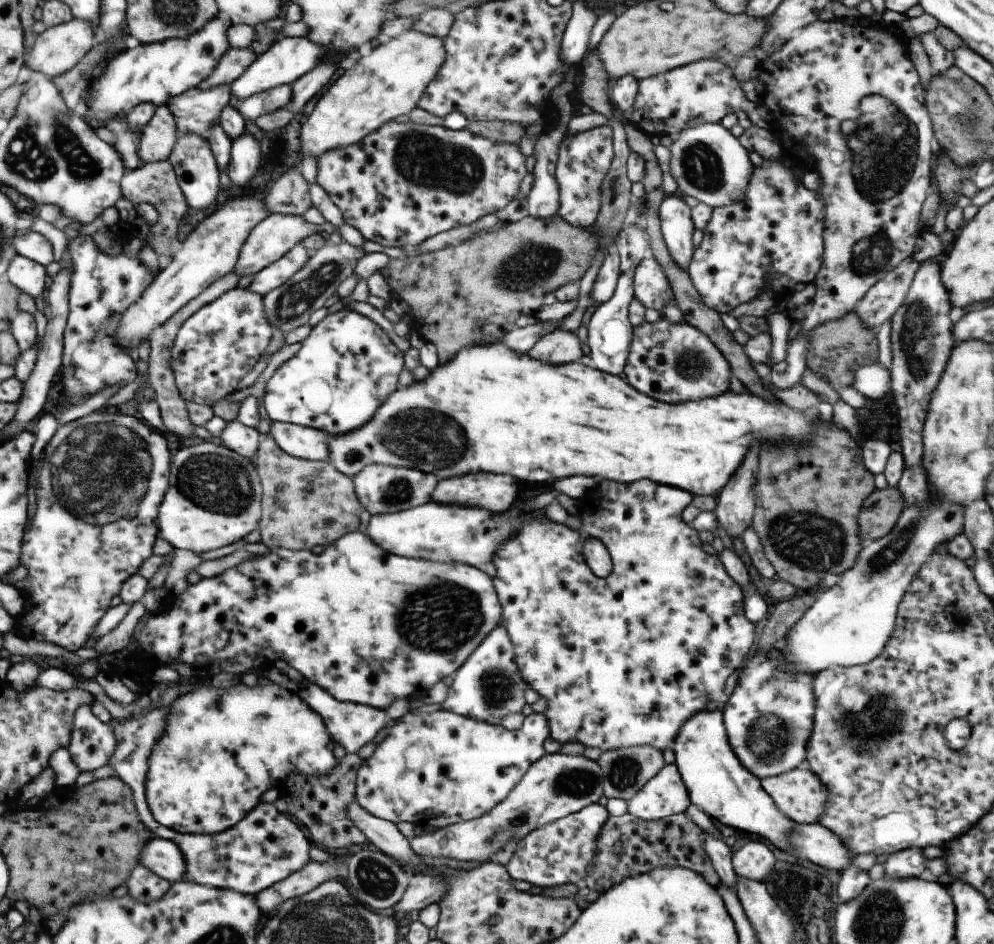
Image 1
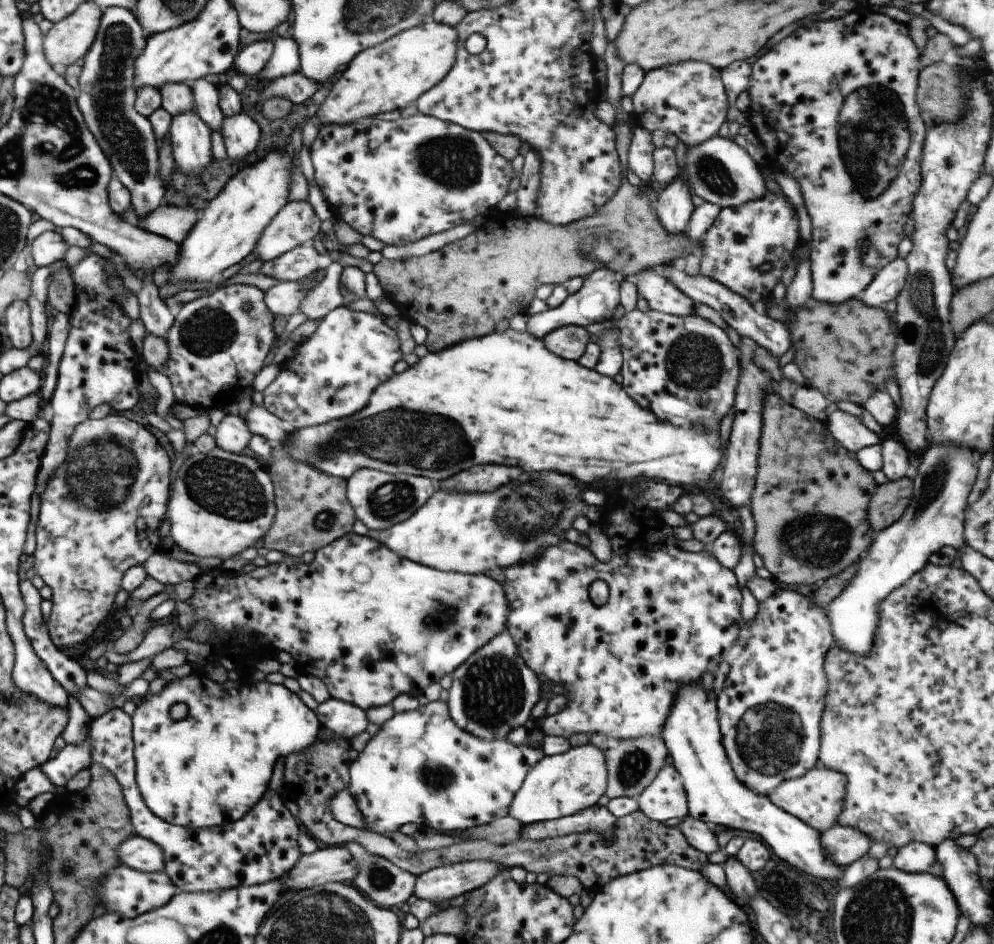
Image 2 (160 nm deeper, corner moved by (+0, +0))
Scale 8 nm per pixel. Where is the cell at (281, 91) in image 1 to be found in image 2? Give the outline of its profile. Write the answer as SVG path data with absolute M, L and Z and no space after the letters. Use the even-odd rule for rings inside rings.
M297 70L262 85L261 98L263 102L269 97L284 96L292 104L301 103L309 98L320 86L321 84L304 77L301 71Z

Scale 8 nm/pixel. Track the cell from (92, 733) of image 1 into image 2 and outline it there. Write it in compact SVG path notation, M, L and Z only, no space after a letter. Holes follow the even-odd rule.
M88 736L78 745L65 745L53 759L47 759L39 767L53 786L65 786L67 780L92 763Z

